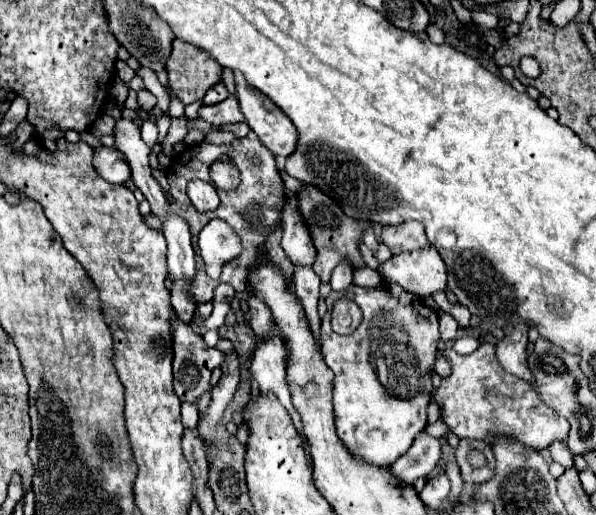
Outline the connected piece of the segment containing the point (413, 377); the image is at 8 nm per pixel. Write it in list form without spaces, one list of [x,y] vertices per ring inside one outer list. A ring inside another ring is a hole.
[[[351,284],[343,292],[331,292],[327,298],[327,314],[321,320],[321,350],[327,366],[335,372],[333,380],[333,406],[335,406],[335,426],[337,436],[347,444],[351,454],[363,458],[375,466],[389,466],[411,446],[413,438],[427,424],[427,404],[431,400],[431,376],[433,362],[437,358],[439,324],[437,312],[425,306],[419,296],[411,296],[397,284],[387,284],[381,288],[361,288]],[[337,296],[347,296],[359,304],[363,310],[363,322],[349,334],[333,334],[331,330],[331,308]]]

